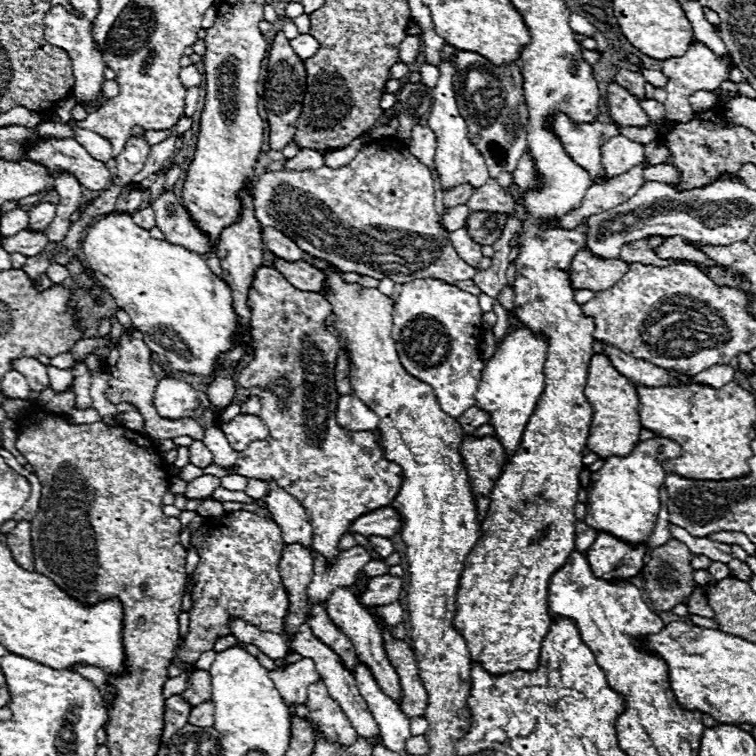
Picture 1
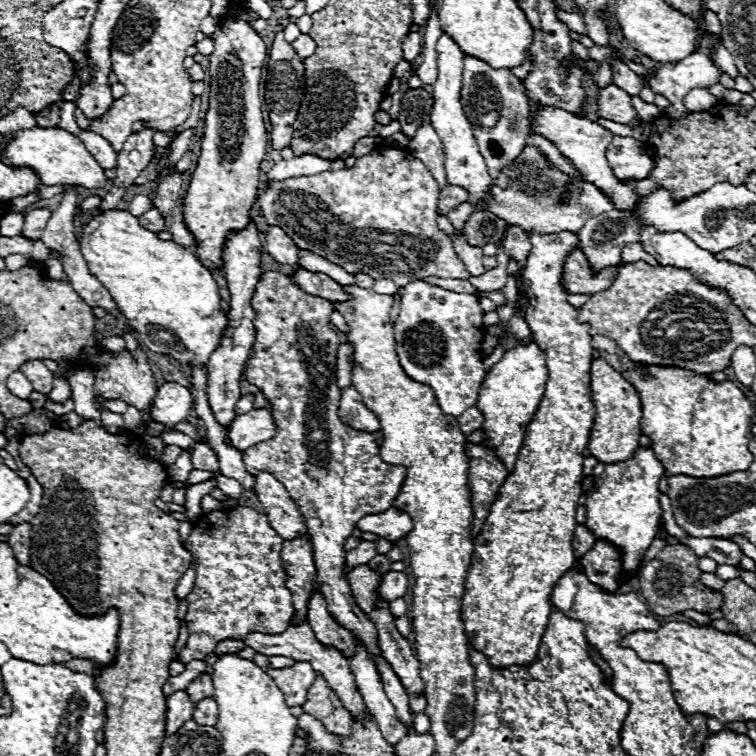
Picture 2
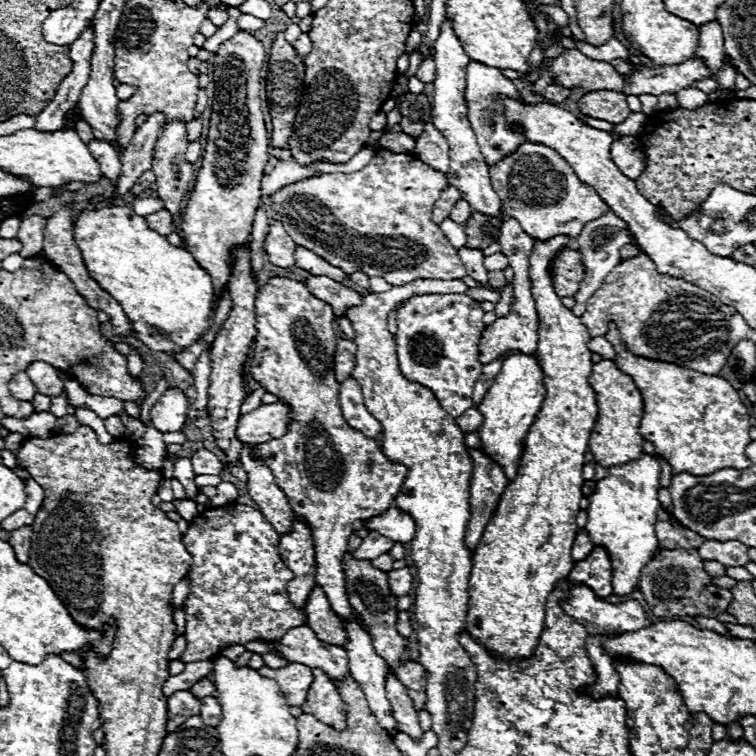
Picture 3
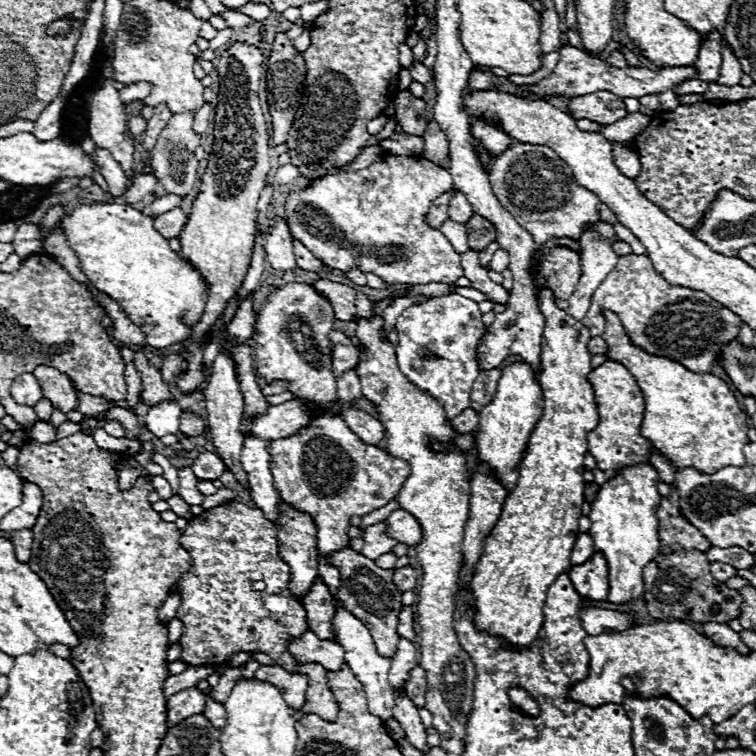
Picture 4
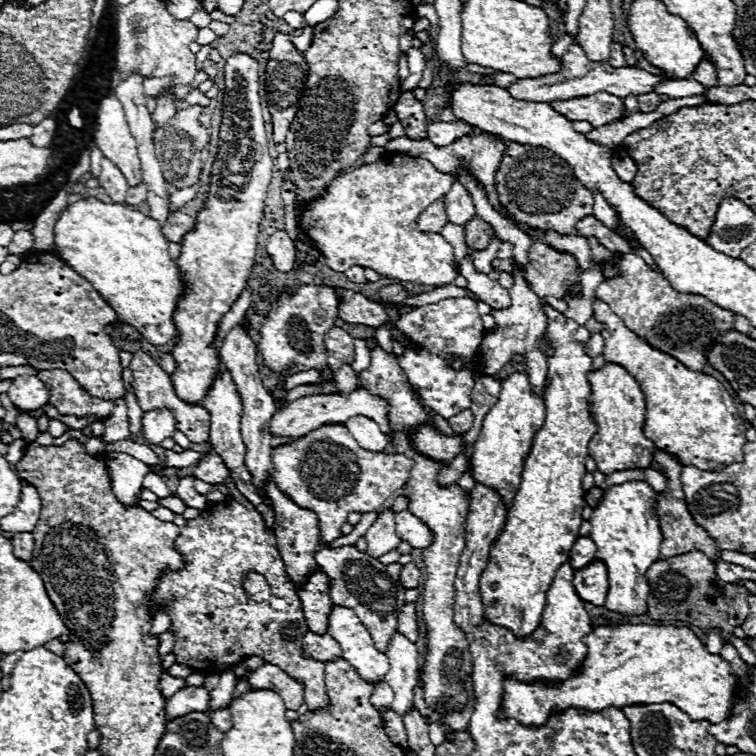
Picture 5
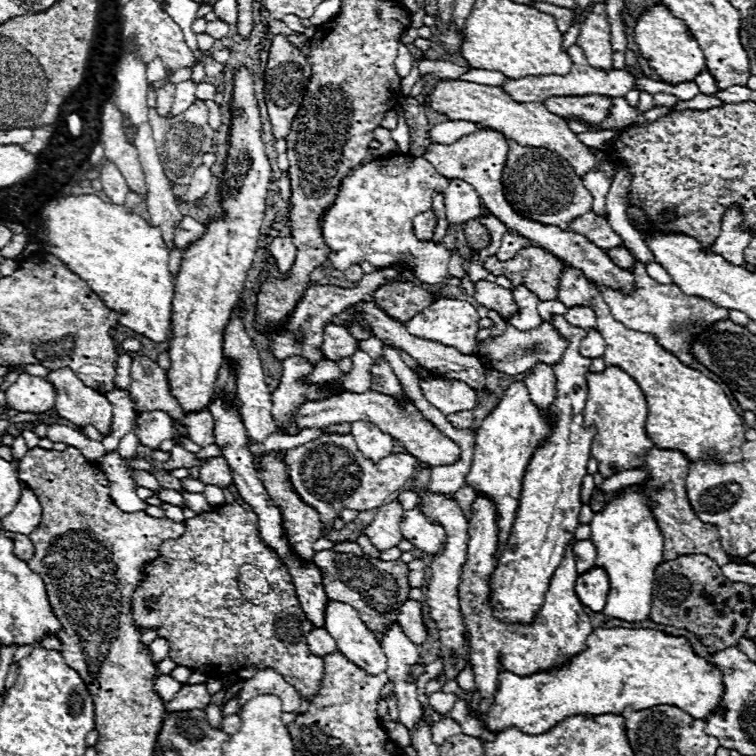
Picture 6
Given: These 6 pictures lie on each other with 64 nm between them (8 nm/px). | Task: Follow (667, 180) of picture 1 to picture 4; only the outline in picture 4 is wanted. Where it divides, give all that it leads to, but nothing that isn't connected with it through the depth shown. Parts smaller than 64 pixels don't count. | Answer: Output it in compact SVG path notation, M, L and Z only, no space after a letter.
M616 142L612 148L612 156L614 156L614 164L618 166L618 170L628 176L628 178L636 178L640 172L640 160L638 160L638 152L634 152L634 148L630 148L630 142Z

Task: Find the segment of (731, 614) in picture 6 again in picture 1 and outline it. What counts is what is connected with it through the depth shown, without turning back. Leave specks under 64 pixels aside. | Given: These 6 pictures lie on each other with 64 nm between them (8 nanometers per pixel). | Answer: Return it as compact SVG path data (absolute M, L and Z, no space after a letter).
M670 538L666 544L654 548L650 552L652 560L644 566L644 580L646 580L646 590L650 600L654 602L658 612L668 612L672 610L678 602L686 602L686 596L690 596L690 592L694 590L694 582L692 582L692 572L694 568L690 566L690 558L692 552L686 548L686 544L682 544L680 540Z

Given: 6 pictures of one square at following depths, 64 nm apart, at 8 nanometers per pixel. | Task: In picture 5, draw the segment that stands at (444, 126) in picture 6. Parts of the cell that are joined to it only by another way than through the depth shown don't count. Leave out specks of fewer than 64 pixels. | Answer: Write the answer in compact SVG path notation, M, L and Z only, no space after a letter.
M432 122L428 124L428 140L434 146L446 146L456 142L462 134L472 132L472 126L468 126L466 122L458 122L458 124L446 124L446 122Z

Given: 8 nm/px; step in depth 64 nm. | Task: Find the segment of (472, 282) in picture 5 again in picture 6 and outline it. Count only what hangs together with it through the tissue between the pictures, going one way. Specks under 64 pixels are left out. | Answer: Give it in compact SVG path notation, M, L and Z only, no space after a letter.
M478 280L474 284L474 290L476 290L476 300L488 310L496 310L502 318L518 312L518 306L514 304L512 292L508 288L502 288L488 280Z

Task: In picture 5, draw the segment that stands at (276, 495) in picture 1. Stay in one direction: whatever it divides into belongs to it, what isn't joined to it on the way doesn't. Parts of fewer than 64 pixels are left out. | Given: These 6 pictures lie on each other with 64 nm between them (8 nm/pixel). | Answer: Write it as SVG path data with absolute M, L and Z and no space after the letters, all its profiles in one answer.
M234 326L230 330L230 334L226 336L222 348L220 348L220 358L222 362L226 362L226 368L232 372L232 378L236 382L236 390L242 398L244 404L244 412L242 412L242 436L246 442L246 468L250 474L254 474L254 486L266 494L266 480L270 478L270 442L272 442L272 434L266 430L272 414L274 414L274 400L268 394L268 390L264 388L262 380L260 380L260 370L258 370L258 362L256 362L256 344L252 342L252 338L240 328Z

